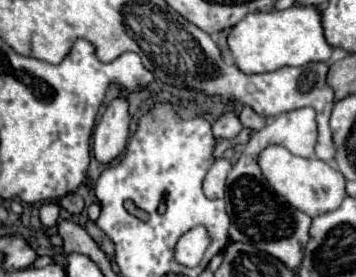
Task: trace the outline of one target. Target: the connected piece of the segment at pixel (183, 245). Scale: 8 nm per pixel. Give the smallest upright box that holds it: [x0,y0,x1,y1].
[174,227,210,261]

